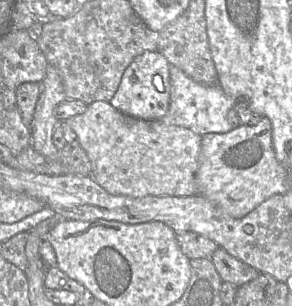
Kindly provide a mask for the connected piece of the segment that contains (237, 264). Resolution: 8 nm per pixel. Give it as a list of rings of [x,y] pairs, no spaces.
[[[221,247],[215,250],[210,260],[222,281],[229,282],[236,287],[250,282],[260,274],[257,269],[232,257]]]

